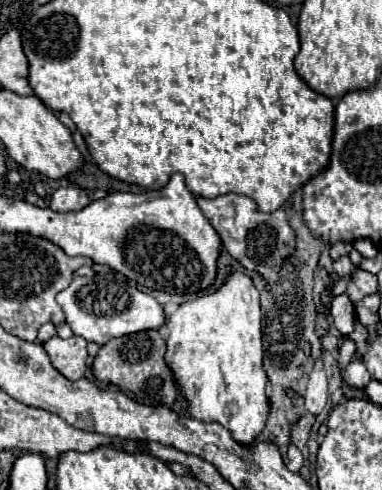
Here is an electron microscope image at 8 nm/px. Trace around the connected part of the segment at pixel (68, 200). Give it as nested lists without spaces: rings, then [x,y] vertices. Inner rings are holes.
[[[63,186],[53,192],[49,200],[49,208],[53,208],[55,212],[73,212],[73,210],[85,208],[89,202],[91,200],[85,190],[75,188],[75,186]]]

